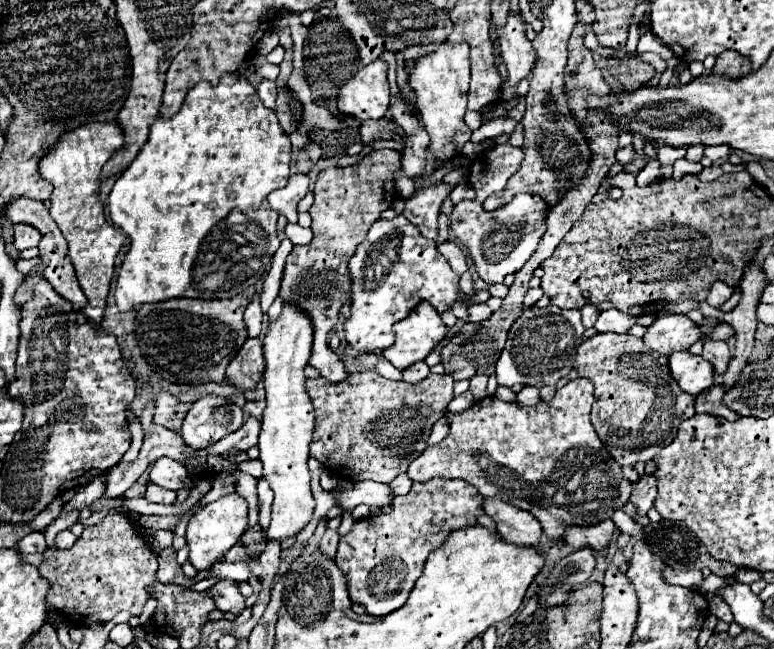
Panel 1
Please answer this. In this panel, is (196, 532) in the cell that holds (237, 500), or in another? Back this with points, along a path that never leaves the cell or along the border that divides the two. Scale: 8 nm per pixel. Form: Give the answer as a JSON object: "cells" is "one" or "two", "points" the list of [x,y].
{"cells":"one","points":[[222,525]]}

